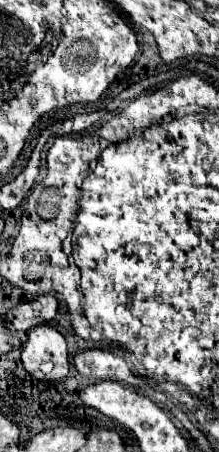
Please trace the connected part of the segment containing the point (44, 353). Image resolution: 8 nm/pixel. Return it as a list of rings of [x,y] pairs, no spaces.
[[[35,326],[21,348],[21,362],[37,380],[63,380],[69,372],[67,342],[53,326]]]

